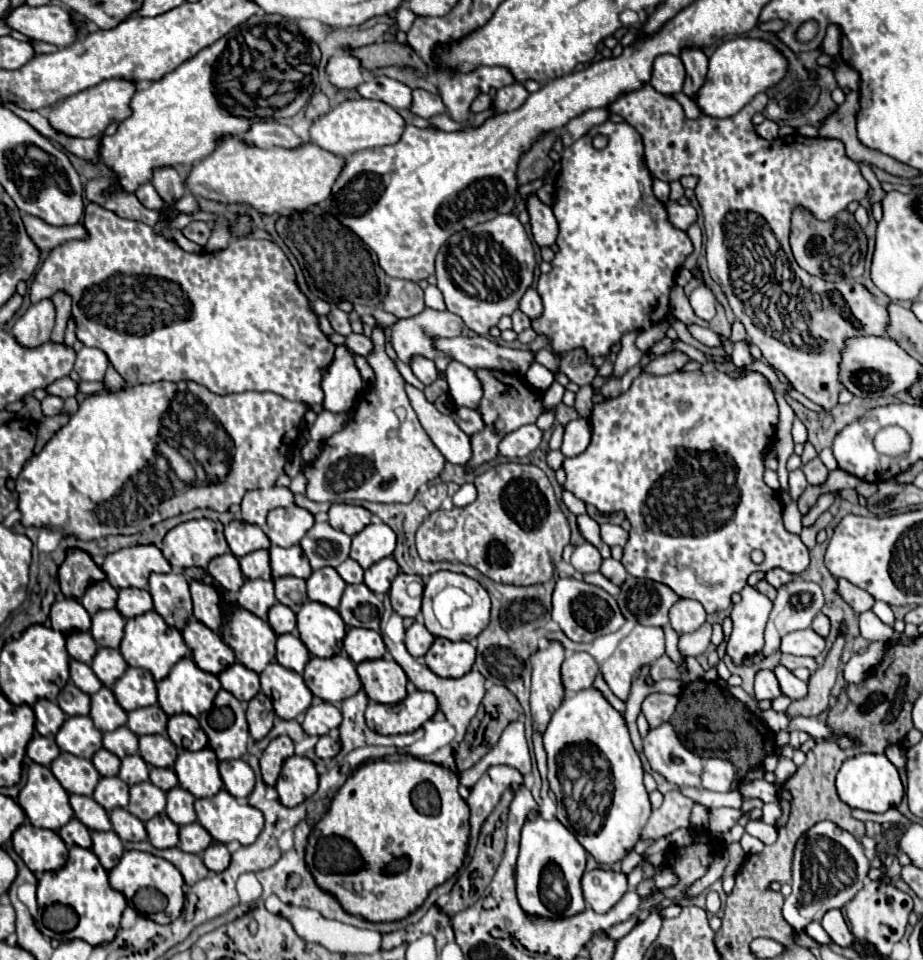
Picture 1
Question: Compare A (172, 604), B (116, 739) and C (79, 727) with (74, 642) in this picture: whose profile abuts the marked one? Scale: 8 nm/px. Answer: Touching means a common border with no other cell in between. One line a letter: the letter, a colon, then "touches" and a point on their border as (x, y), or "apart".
A: apart
B: apart
C: apart

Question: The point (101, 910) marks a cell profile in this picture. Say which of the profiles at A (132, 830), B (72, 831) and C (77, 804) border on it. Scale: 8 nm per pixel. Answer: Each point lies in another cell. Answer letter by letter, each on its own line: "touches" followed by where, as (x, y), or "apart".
A: apart
B: touches (80, 847)
C: apart

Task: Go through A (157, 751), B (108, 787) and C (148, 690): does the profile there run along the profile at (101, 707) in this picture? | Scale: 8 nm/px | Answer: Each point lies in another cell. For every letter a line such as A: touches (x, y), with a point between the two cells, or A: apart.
A: apart
B: apart
C: touches (117, 700)

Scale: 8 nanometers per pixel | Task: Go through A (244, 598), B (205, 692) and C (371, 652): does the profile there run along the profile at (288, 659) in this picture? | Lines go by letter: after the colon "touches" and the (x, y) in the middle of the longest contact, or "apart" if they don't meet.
A: apart
B: apart
C: apart

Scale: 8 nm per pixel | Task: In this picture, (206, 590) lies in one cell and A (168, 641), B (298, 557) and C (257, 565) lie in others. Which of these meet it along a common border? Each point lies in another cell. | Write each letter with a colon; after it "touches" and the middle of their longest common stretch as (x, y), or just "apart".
A: apart
B: apart
C: apart

